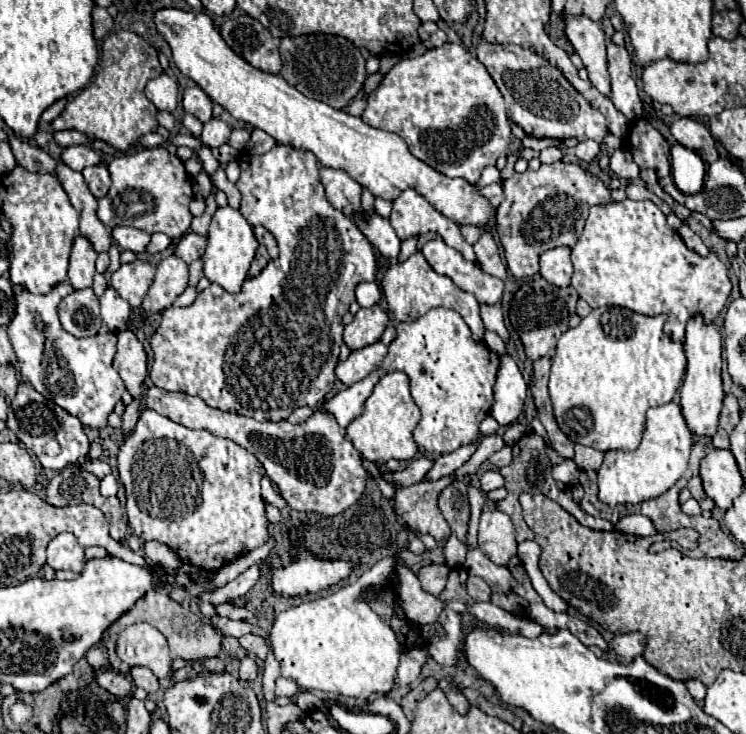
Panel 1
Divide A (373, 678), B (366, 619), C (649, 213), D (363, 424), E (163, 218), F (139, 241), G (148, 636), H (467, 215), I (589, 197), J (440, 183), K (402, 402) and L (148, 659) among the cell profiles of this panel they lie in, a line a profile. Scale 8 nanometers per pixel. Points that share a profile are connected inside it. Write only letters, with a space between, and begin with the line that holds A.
A B
C
D K
E
F
G L
H J
I

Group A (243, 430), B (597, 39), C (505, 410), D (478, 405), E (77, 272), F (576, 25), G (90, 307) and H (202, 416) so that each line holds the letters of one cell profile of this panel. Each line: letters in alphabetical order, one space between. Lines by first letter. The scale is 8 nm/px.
A H
B F
C
D
E
G

